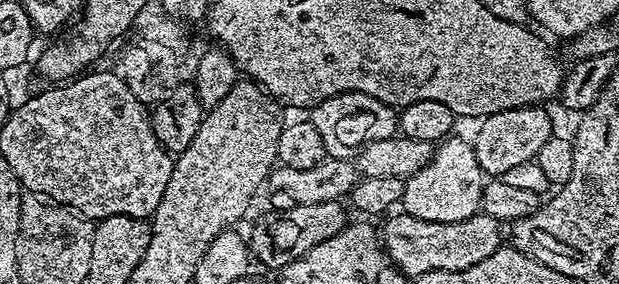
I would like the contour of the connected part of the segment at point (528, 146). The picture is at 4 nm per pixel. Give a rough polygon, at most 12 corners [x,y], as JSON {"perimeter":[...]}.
{"perimeter":[[543,106],[506,108],[478,121],[480,170],[536,159],[553,135]]}

